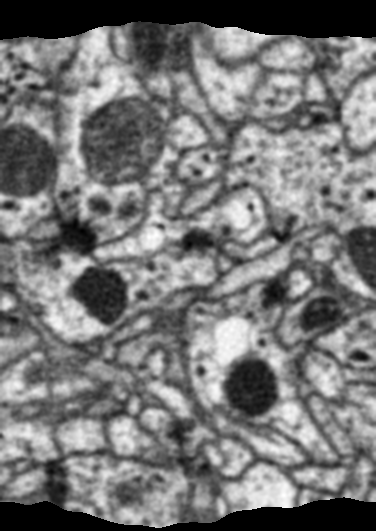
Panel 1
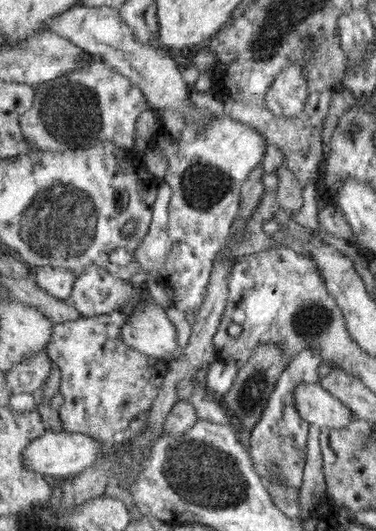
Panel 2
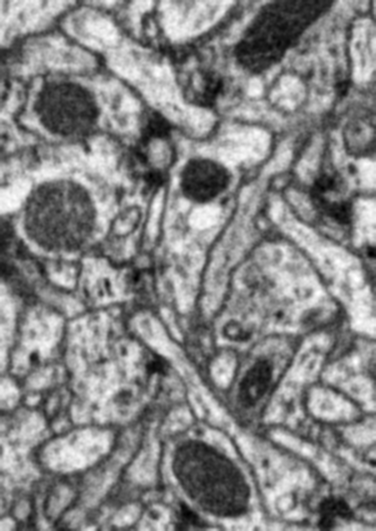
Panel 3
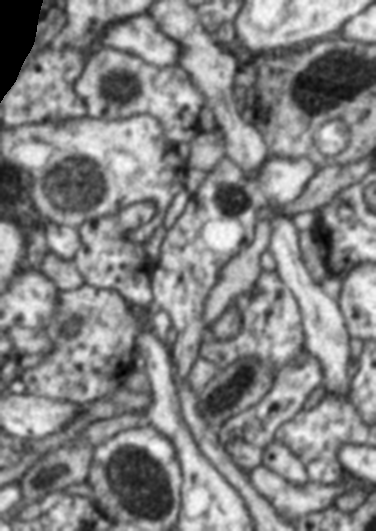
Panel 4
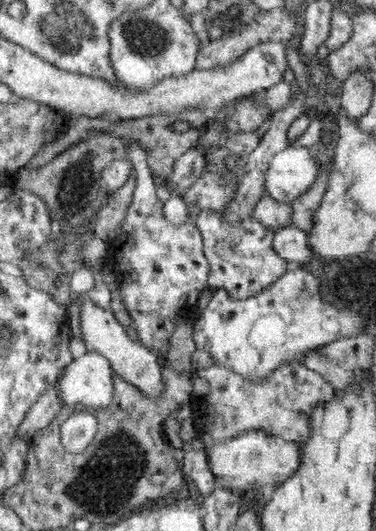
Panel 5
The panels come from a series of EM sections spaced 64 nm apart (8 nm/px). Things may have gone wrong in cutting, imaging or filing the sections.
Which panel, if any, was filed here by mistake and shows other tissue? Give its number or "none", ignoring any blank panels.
none

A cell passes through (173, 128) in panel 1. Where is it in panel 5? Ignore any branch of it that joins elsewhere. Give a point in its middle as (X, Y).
(288, 242)

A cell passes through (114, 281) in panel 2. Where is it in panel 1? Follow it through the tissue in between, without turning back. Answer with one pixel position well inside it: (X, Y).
(200, 167)

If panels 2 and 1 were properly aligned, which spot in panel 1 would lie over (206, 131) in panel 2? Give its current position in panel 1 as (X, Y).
(52, 301)

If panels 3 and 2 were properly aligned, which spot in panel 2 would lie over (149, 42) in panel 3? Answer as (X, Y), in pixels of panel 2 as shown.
(153, 37)

